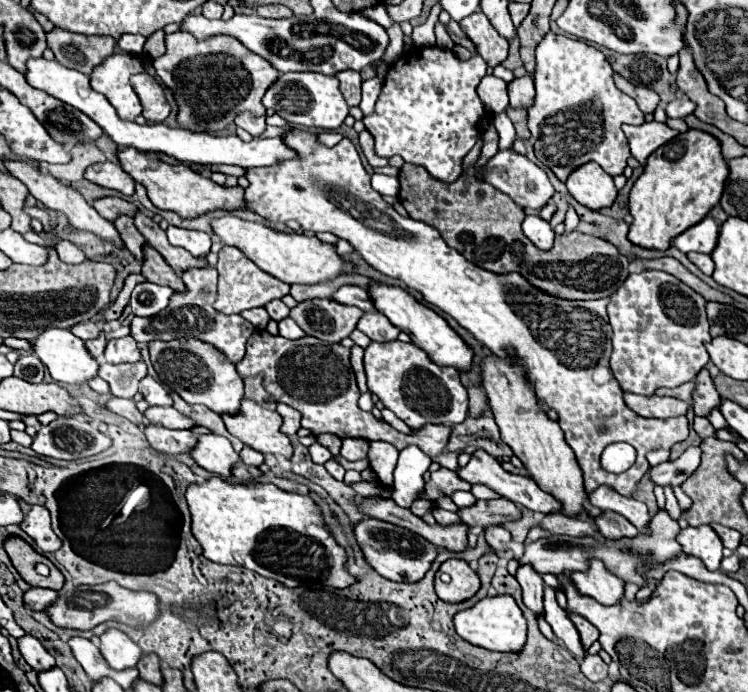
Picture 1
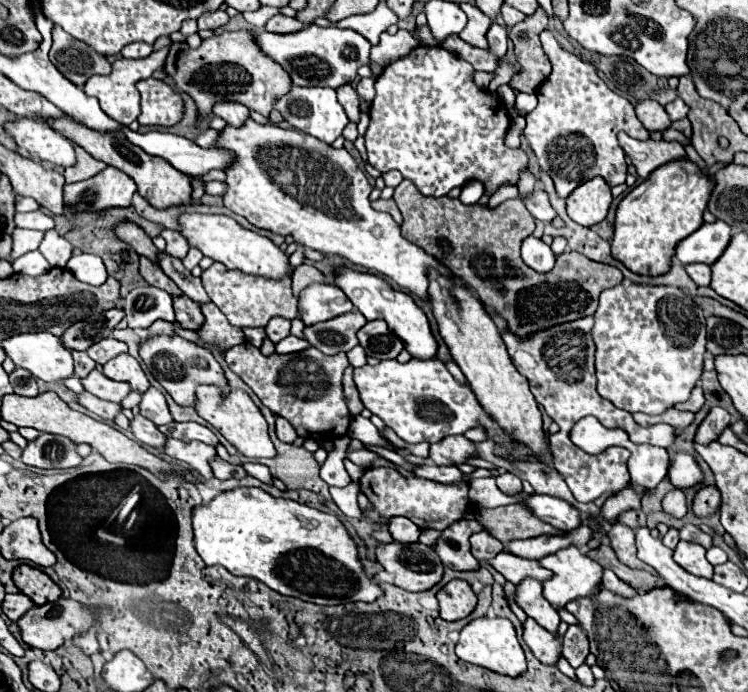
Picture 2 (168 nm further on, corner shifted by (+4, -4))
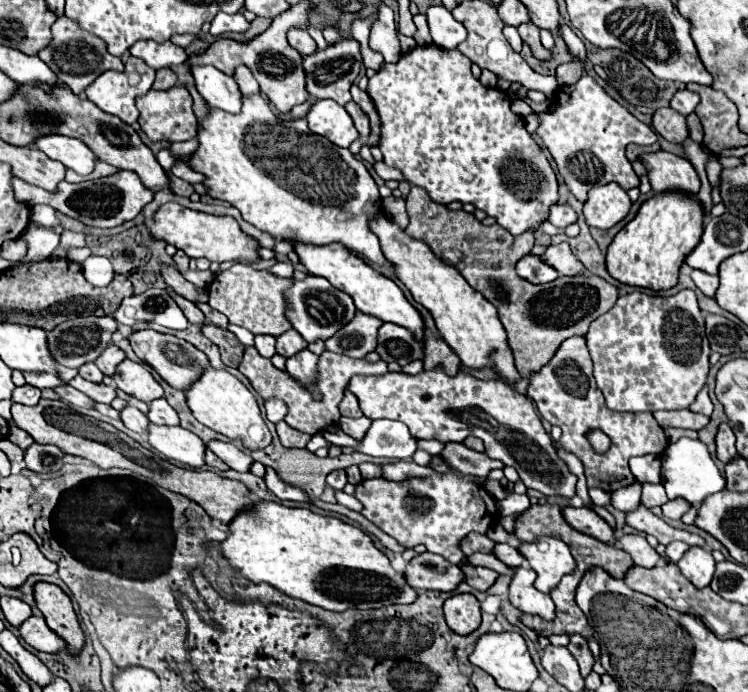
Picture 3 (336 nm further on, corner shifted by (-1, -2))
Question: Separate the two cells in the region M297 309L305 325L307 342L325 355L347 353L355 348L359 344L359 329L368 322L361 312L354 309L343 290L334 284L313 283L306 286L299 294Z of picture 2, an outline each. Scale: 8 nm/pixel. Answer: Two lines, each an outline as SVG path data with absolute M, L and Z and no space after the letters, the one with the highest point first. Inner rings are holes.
M313 283L300 292L297 309L301 321L307 327L342 316L354 307L338 286Z
M353 309L342 316L305 327L304 335L310 346L318 348L325 355L347 353L359 344L359 329L367 322L361 312Z

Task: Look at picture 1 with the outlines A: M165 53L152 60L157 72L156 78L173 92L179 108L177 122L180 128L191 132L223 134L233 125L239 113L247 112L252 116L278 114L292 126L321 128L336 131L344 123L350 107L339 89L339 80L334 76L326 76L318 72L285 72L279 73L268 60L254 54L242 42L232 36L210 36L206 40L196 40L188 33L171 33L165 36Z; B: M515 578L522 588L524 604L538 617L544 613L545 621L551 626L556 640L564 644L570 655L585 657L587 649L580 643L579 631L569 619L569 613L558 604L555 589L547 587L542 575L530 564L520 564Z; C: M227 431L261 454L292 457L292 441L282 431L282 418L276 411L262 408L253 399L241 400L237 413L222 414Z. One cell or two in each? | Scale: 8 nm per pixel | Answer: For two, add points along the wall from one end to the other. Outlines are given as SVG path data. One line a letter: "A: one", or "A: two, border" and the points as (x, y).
A: two, border (280, 73), (261, 98), (262, 105), (266, 110)
B: two, border (546, 586), (543, 589), (542, 600), (544, 612)
C: one

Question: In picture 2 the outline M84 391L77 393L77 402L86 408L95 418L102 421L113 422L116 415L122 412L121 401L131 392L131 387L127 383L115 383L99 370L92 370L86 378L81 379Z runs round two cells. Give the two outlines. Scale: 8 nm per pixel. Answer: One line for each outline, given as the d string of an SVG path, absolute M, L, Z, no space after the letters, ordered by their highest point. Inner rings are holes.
M96 369L89 372L86 378L82 378L81 384L84 391L97 396L100 400L108 400L116 404L120 404L125 396L131 392L131 387L127 383L115 383L115 380L111 380L103 372Z
M87 391L77 393L77 402L86 408L95 418L113 422L116 415L122 412L122 406L108 400L100 400Z

